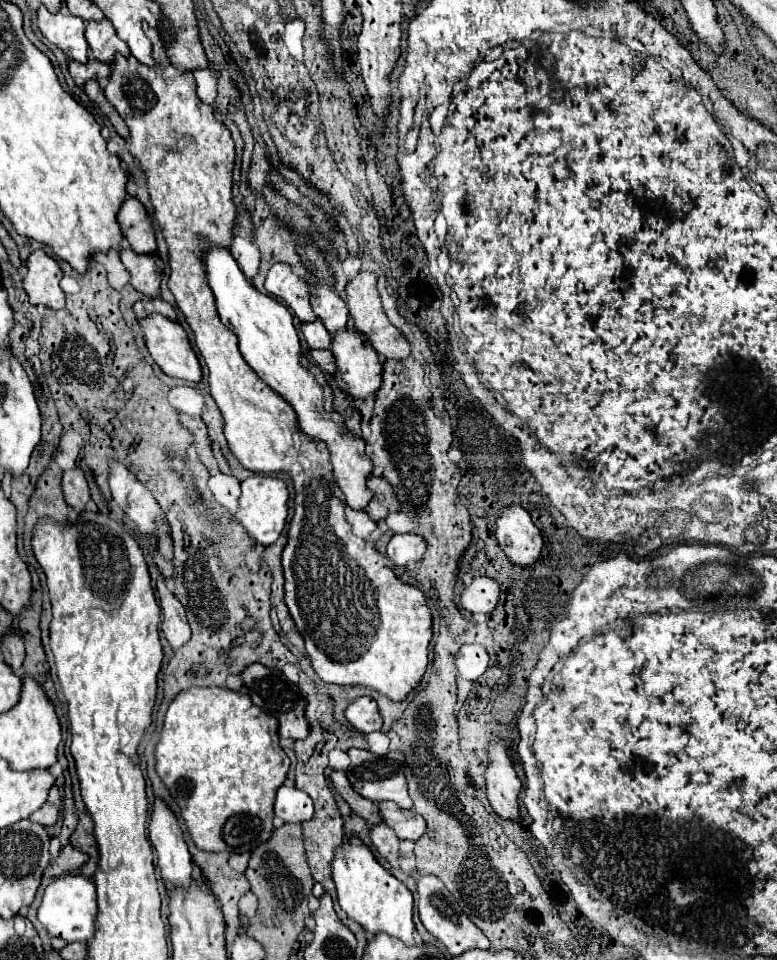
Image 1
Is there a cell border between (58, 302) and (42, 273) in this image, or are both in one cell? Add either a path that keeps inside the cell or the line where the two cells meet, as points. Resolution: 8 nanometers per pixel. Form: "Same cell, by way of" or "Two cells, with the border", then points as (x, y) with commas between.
Same cell, by way of (51, 291)

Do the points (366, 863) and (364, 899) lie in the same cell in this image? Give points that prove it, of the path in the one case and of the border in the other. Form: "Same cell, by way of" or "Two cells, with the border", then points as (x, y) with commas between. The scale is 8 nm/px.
Same cell, by way of (361, 873)

